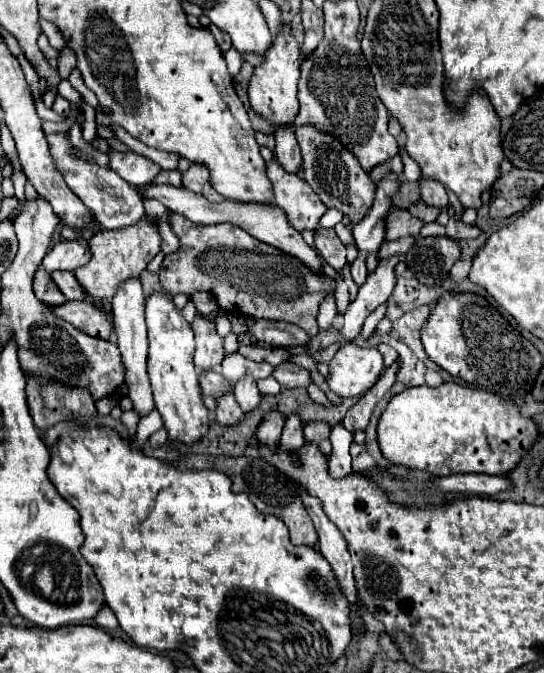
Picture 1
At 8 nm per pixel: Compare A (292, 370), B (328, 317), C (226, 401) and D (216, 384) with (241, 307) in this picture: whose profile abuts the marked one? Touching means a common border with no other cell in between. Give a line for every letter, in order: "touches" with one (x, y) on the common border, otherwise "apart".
A: apart
B: touches (318, 310)
C: apart
D: apart

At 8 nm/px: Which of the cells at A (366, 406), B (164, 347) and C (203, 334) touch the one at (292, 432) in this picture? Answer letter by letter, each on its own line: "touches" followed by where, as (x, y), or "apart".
A: apart
B: apart
C: apart

